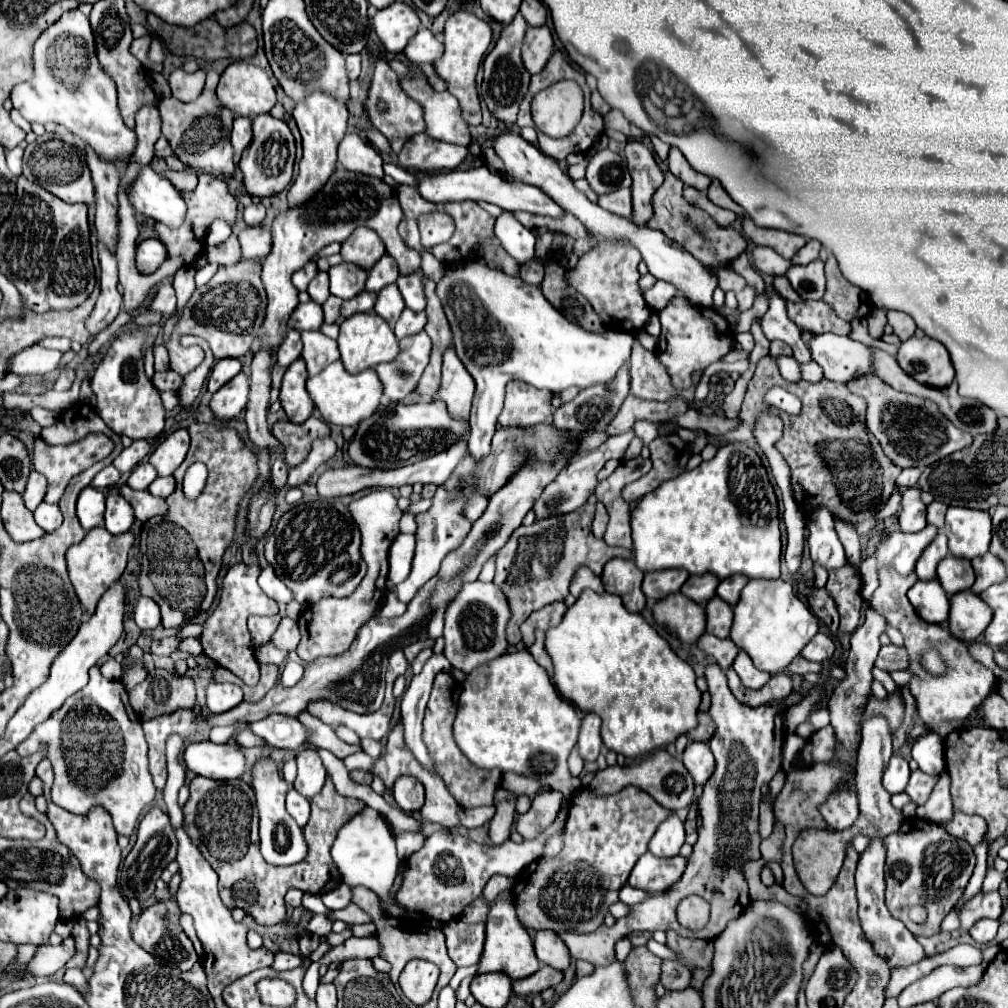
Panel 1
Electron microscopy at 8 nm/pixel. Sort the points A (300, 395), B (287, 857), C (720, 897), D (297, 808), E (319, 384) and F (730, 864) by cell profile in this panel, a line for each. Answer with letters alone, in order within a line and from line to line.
A
B
C F
D
E

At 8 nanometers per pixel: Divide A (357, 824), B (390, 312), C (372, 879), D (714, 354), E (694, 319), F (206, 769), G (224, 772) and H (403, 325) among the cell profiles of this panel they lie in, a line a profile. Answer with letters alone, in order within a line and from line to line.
A C
B
D E
F G
H

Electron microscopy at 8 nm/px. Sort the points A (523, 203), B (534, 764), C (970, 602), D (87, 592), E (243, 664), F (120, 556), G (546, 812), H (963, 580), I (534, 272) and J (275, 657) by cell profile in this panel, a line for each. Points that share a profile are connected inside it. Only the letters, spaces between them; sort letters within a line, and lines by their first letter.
A
B
C
D F
E
G
H
I
J

